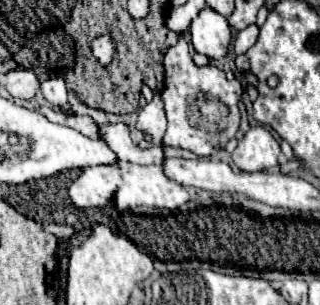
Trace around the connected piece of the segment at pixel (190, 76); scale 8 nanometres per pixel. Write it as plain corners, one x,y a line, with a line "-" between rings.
189,31
185,33
179,33
179,41
169,47
169,51
165,53
165,59
163,59
163,65
165,65
165,89
163,89
163,103
165,103
165,113
167,113
167,131
165,131
165,137
163,137
163,143
169,145
169,147
181,147
181,149
189,149
193,151
195,155
199,157
209,157
213,151
221,149
221,143
223,143
223,137
221,133
211,133
209,131
203,131
199,129
197,125
193,125
189,121
189,109
187,105
191,103
191,99
195,99
197,95
201,93
219,93
219,99
229,107
231,111
231,119
235,119
235,131
239,129
239,99
241,99
241,83
237,79
229,81
225,77
225,73
217,67
197,67
191,59
191,53
189,53

